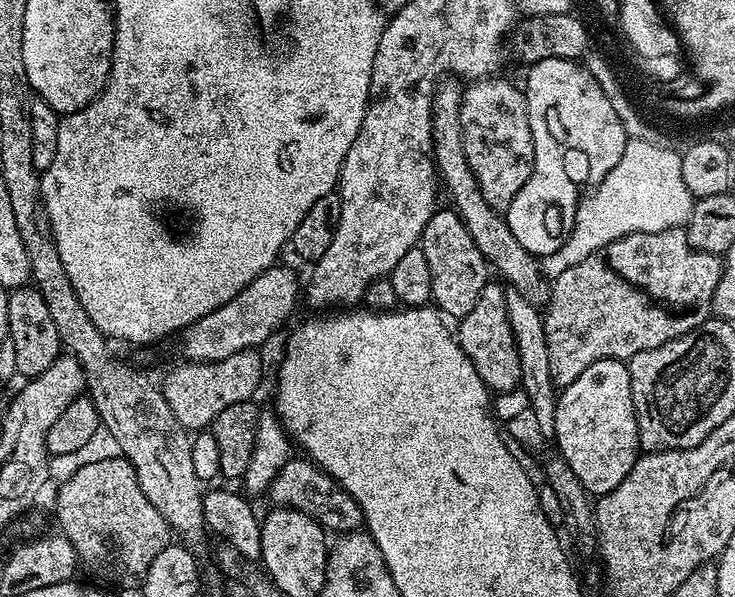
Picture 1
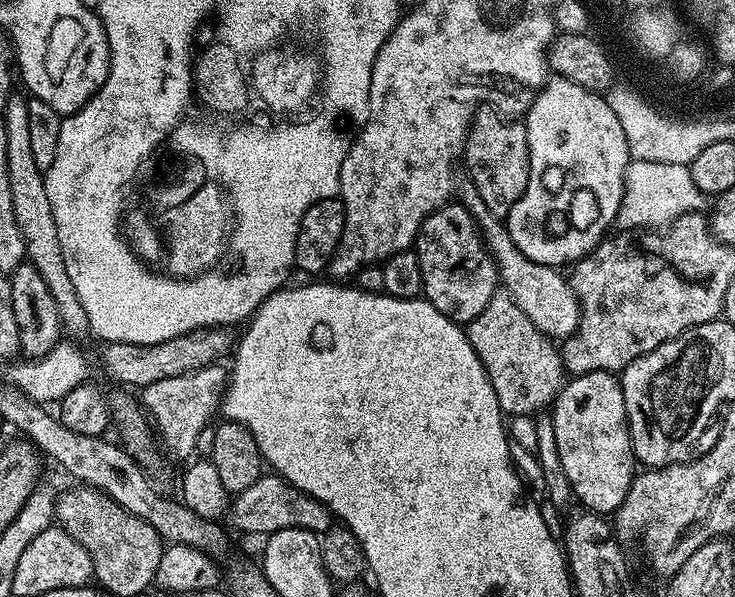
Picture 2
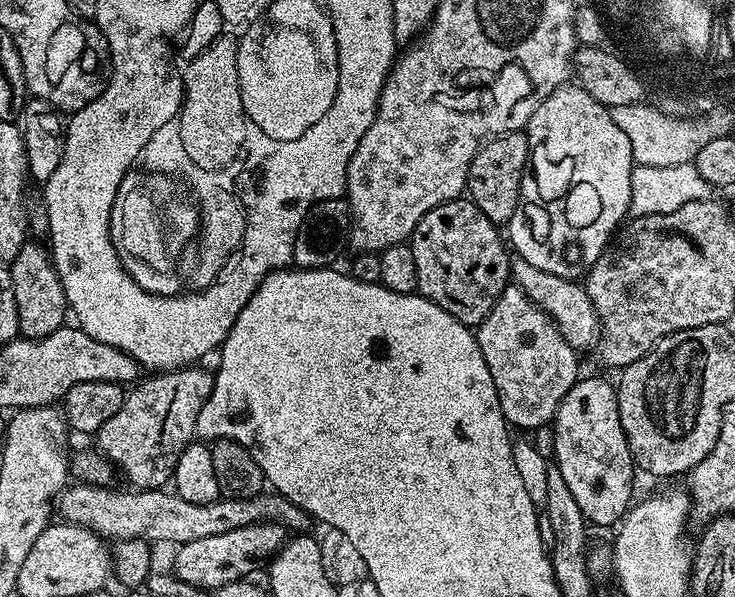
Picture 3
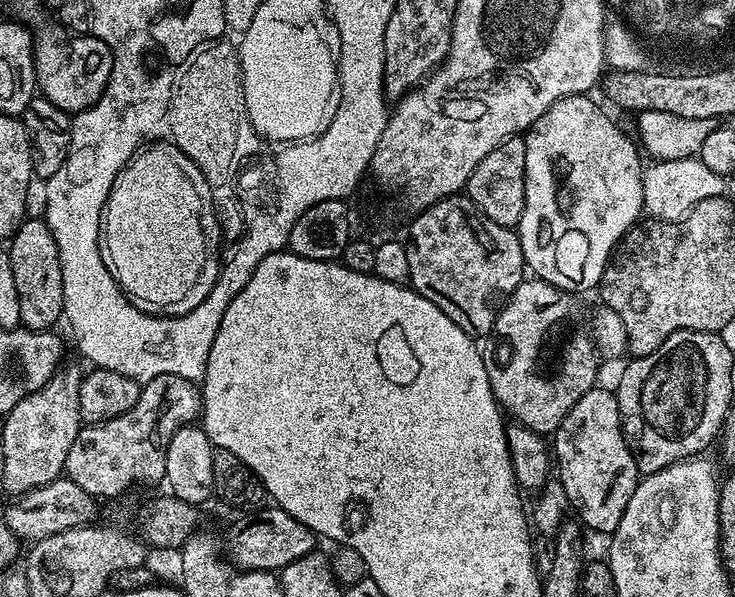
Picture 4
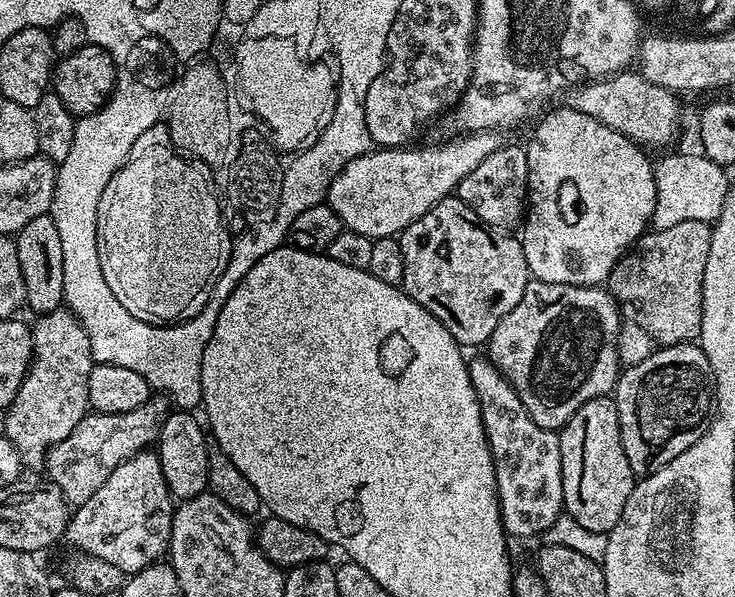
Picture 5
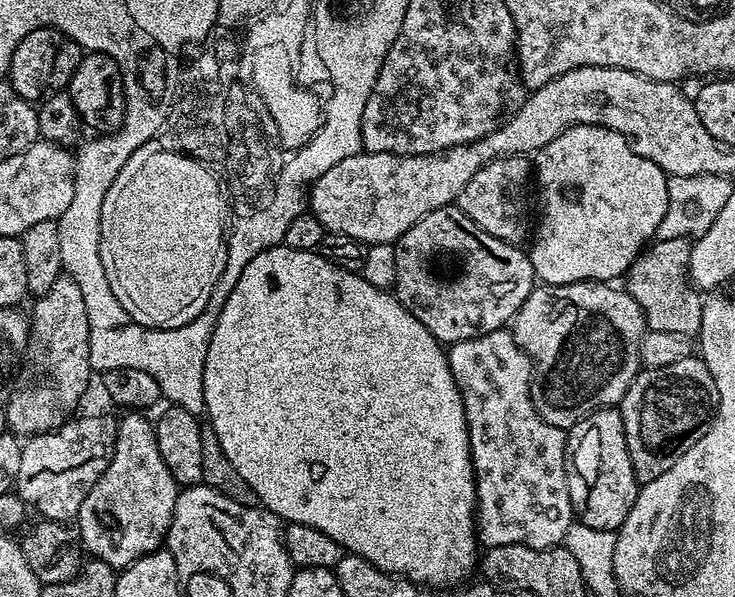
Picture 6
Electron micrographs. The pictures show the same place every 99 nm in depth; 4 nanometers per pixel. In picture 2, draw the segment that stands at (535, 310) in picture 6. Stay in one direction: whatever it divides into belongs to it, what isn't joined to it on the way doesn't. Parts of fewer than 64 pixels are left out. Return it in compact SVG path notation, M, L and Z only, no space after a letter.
M497 290L490 302L486 302L486 310L467 324L466 331L474 354L478 354L490 378L490 386L494 386L501 412L509 417L531 417L543 409L540 407L555 401L566 380L560 348L541 334L522 310L518 310L508 292Z

